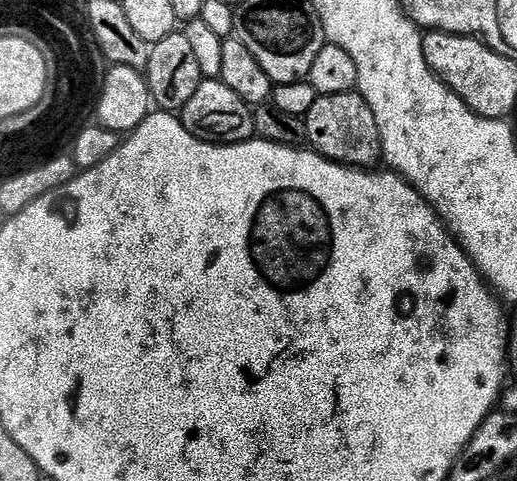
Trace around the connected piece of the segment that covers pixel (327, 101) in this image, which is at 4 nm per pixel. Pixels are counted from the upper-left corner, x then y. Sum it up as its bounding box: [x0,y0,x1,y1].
[304,92,382,168]

